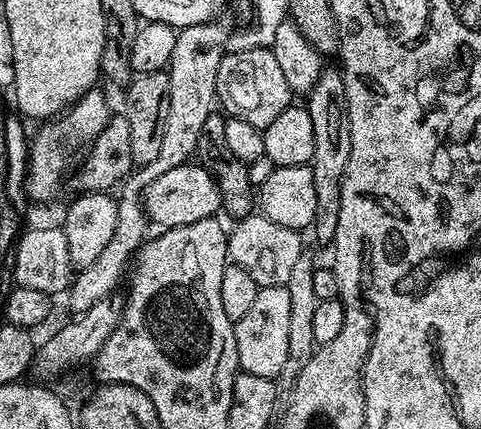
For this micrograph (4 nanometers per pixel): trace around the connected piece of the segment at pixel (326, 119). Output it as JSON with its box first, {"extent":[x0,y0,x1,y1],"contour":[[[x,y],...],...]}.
{"extent":[305,69,351,244],"contour":[[[325,69],[319,75],[317,85],[309,93],[305,106],[313,117],[313,157],[309,164],[313,173],[313,185],[317,189],[317,213],[313,232],[321,242],[334,244],[337,233],[337,217],[341,213],[341,185],[345,165],[349,165],[351,134],[349,133],[349,109],[345,97],[345,81],[338,70]]]}

